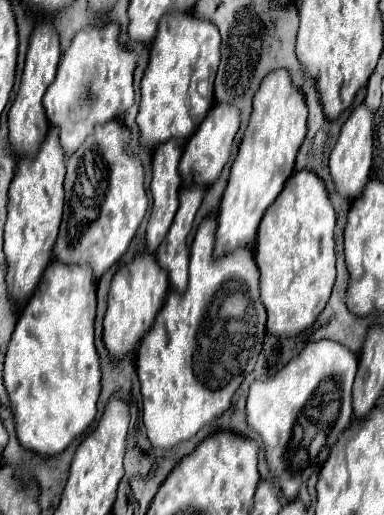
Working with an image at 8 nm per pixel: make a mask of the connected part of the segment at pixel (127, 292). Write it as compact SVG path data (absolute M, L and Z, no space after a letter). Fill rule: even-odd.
M140 254L130 264L122 266L116 272L110 286L108 310L104 318L104 344L116 362L138 348L140 340L152 328L156 314L162 308L166 292L168 292L168 274L160 270L152 254Z

